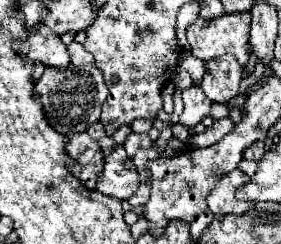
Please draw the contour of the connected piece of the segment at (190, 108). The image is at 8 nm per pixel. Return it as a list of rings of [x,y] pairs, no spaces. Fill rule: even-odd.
[[[191,85],[191,87],[183,89],[183,91],[181,91],[181,97],[183,97],[183,103],[185,103],[185,111],[181,113],[179,121],[181,121],[183,125],[193,127],[193,125],[201,123],[203,117],[209,115],[213,101],[203,95],[201,85]]]

